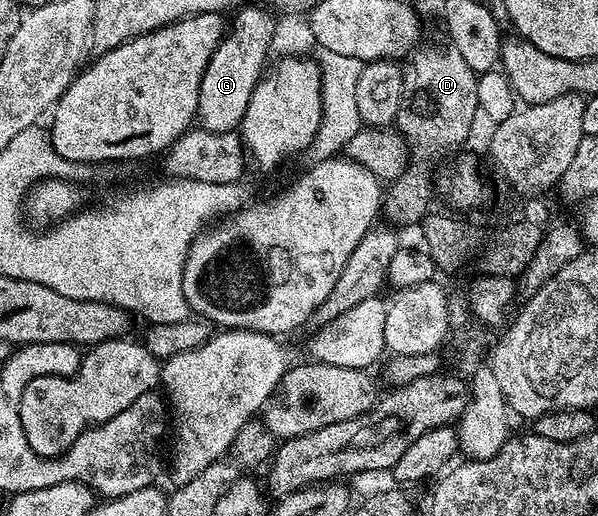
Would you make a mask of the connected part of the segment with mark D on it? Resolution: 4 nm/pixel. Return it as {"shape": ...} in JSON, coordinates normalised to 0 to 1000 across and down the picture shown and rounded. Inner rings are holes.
{"shape":[[[701,83],[677,110],[672,124],[676,174],[669,190],[669,213],[662,252],[676,266],[682,289],[682,316],[661,349],[651,351],[642,372],[637,417],[647,419],[651,432],[704,436],[719,403],[719,378],[726,360],[719,353],[719,324],[732,310],[739,285],[751,264],[768,264],[779,271],[793,248],[793,231],[803,225],[798,198],[798,159],[801,141],[776,120],[769,97],[753,91],[751,83]]]}

